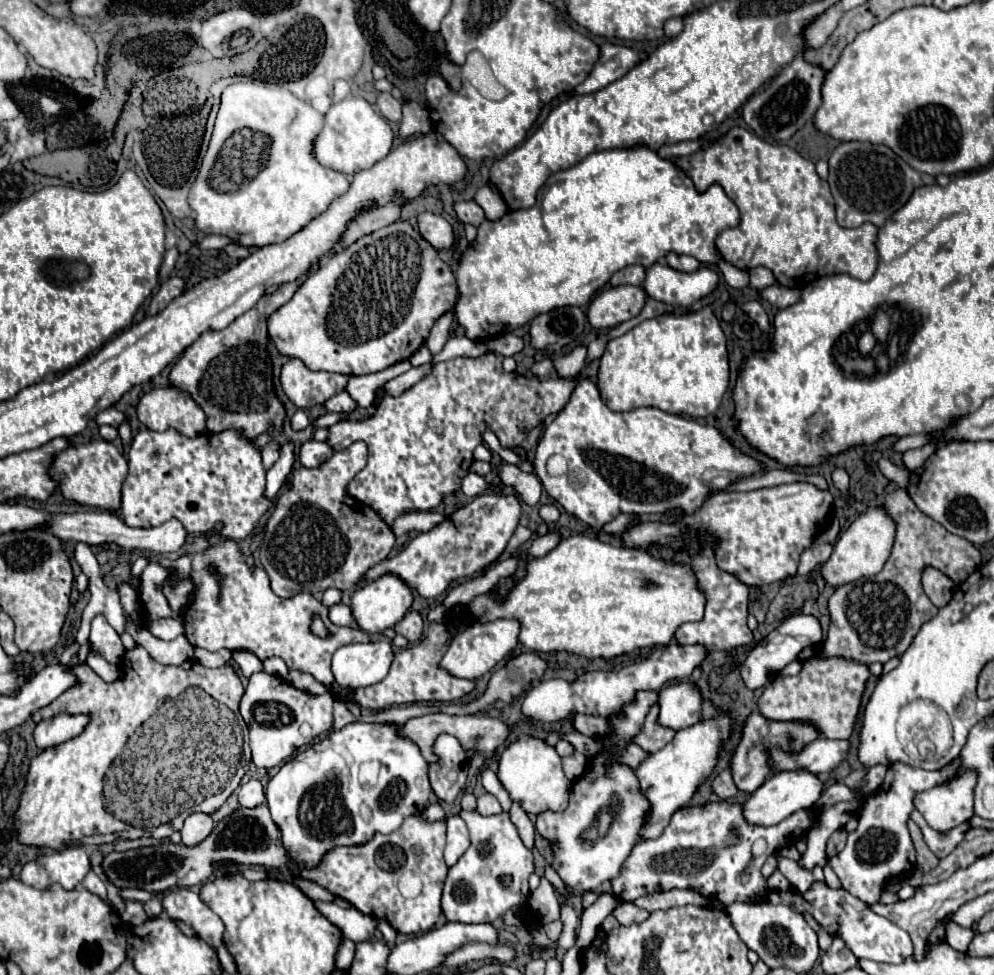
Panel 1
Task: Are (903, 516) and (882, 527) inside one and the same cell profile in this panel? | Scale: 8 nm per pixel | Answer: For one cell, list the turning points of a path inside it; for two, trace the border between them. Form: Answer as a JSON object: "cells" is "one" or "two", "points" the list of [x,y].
{"cells":"two","points":[[862,578],[871,578],[878,574],[878,572],[881,572],[888,558],[891,557],[896,537],[896,523],[884,505]]}

